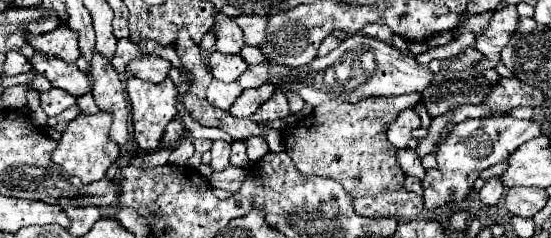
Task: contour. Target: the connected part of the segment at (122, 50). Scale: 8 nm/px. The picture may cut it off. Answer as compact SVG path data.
M123 39L123 41L117 43L117 53L115 53L111 65L113 65L113 69L115 69L117 73L125 73L129 61L141 59L141 57L145 57L145 53L143 53L137 45L133 45L133 43L129 43L127 39Z

